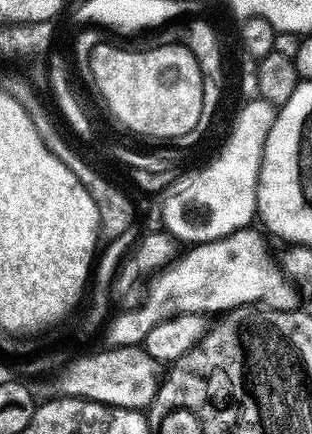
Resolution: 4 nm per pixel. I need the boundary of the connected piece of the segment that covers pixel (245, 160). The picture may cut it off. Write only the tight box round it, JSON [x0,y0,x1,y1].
[162,99,276,246]

